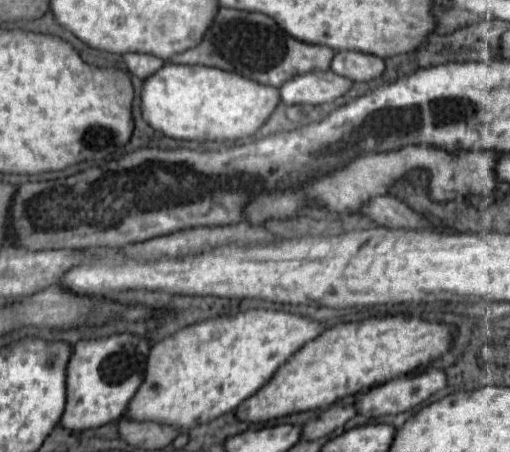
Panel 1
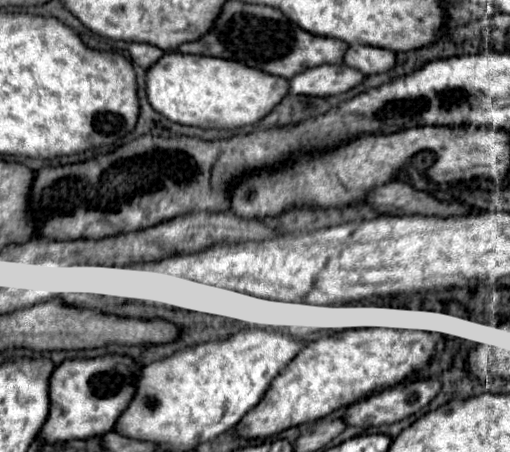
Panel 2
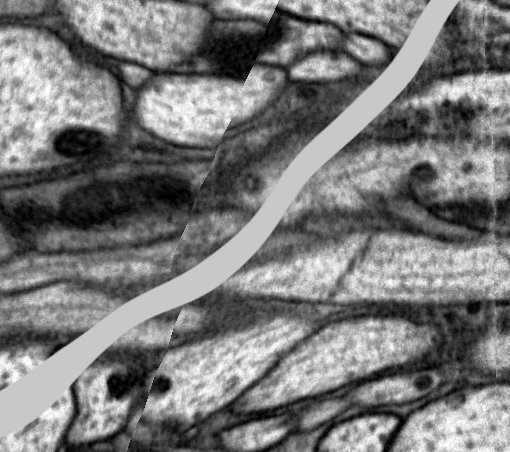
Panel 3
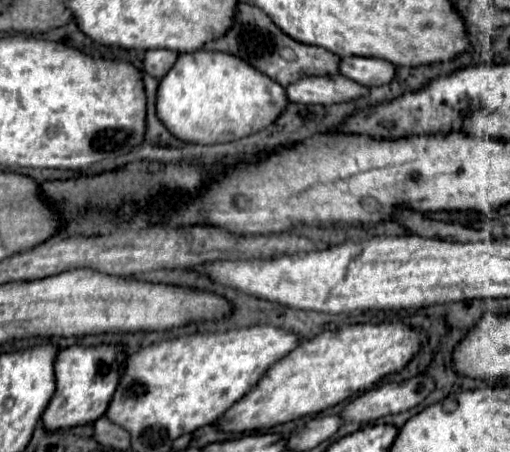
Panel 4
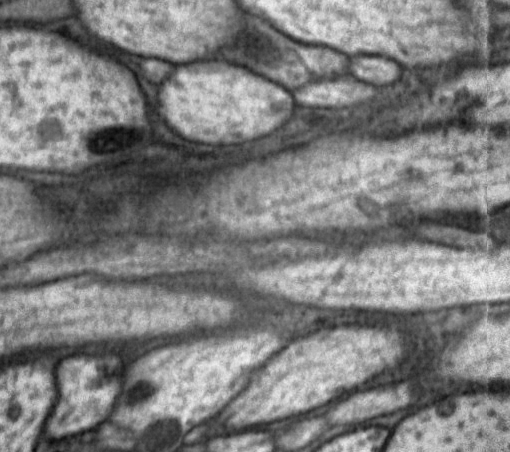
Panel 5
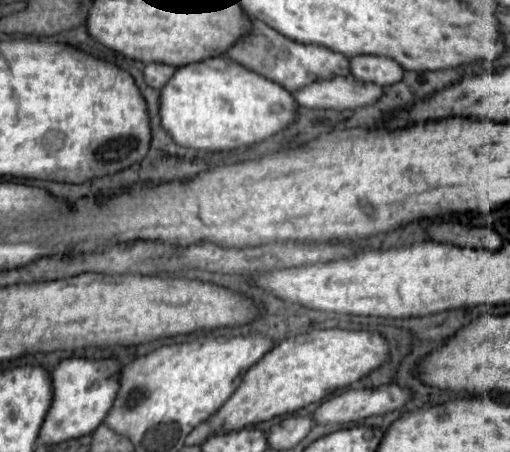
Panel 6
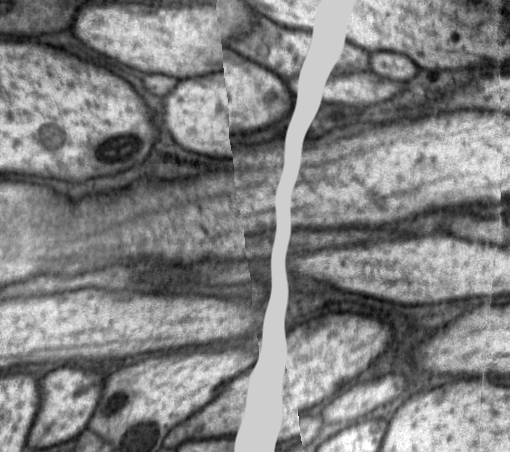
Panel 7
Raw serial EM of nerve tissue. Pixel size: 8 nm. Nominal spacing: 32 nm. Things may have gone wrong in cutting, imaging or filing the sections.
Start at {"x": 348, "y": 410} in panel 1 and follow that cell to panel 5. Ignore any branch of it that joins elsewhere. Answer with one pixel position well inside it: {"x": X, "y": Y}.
{"x": 294, "y": 439}

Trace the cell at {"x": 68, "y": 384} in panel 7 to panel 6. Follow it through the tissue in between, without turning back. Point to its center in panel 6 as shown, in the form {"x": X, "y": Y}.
{"x": 84, "y": 390}

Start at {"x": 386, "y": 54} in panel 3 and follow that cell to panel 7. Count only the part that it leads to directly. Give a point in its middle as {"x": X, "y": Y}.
{"x": 399, "y": 67}

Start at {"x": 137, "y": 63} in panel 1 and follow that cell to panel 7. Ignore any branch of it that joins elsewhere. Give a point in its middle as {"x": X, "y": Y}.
{"x": 159, "y": 85}

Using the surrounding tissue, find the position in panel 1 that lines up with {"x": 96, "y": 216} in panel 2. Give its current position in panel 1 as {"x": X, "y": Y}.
{"x": 91, "y": 227}

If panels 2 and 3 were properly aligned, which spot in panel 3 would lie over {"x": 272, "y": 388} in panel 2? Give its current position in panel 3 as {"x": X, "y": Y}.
{"x": 283, "y": 365}

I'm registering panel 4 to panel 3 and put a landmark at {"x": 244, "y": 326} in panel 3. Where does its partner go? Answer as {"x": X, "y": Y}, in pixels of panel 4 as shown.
{"x": 225, "y": 324}

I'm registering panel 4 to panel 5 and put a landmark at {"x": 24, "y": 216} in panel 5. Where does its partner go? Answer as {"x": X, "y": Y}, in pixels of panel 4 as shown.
{"x": 30, "y": 210}

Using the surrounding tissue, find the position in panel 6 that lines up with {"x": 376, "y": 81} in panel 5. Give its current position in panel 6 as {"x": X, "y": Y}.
{"x": 375, "y": 81}

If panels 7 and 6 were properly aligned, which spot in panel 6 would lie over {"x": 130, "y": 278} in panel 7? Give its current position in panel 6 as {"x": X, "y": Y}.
{"x": 129, "y": 260}

